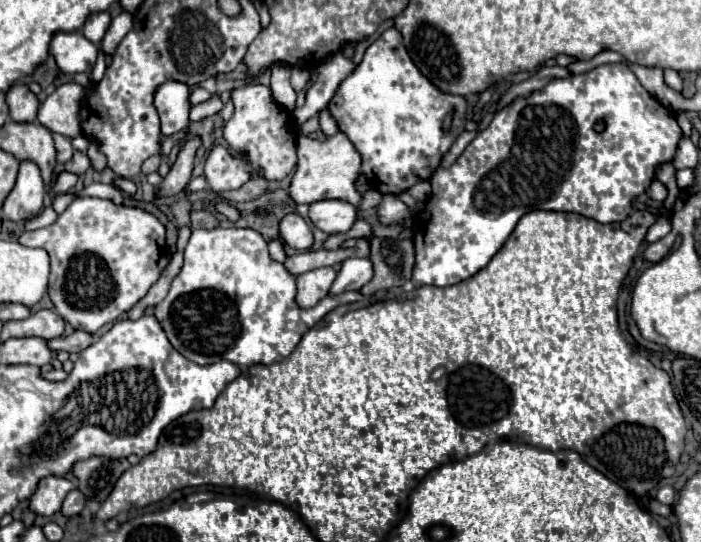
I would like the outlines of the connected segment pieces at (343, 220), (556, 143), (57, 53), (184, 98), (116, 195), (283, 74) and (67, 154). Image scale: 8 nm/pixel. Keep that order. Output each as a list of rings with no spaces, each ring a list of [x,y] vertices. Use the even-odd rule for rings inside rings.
[[[318,200],[310,204],[308,216],[326,234],[344,234],[356,222],[356,206],[346,200]]]
[[[616,62],[616,64],[602,64],[590,72],[584,72],[584,74],[576,74],[576,76],[570,76],[570,78],[556,78],[552,80],[550,84],[546,84],[542,90],[538,92],[532,92],[530,98],[518,98],[514,100],[510,106],[502,108],[494,118],[492,122],[488,124],[488,128],[484,128],[468,146],[466,150],[460,154],[460,158],[450,166],[450,168],[438,168],[432,176],[432,194],[430,194],[430,200],[426,202],[424,206],[424,212],[418,214],[418,222],[420,224],[414,224],[414,246],[416,246],[416,262],[414,262],[414,276],[412,276],[412,284],[414,288],[420,288],[420,286],[438,286],[438,288],[444,288],[444,286],[452,286],[452,284],[458,284],[462,280],[468,280],[472,278],[478,270],[482,270],[492,258],[494,254],[504,246],[504,242],[508,240],[508,236],[512,234],[514,226],[518,224],[518,220],[532,212],[532,210],[556,210],[556,212],[578,212],[582,216],[588,216],[588,218],[594,218],[602,224],[612,224],[612,222],[622,222],[624,218],[630,216],[632,212],[632,204],[634,200],[644,194],[654,176],[656,176],[656,168],[666,164],[666,162],[672,162],[674,154],[676,154],[676,148],[678,148],[678,142],[682,138],[682,130],[674,118],[674,112],[664,108],[654,96],[650,96],[644,86],[638,82],[636,74],[628,68],[628,64],[624,62]],[[598,122],[604,122],[604,130],[598,132],[594,126]]]
[[[60,32],[52,38],[50,52],[64,74],[80,74],[90,70],[96,64],[98,58],[98,46],[94,46],[90,40],[84,38],[82,32]]]
[[[164,82],[154,92],[154,108],[160,114],[162,134],[166,136],[176,134],[190,124],[188,94],[190,94],[190,88],[182,82]]]
[[[94,182],[90,186],[83,188],[80,192],[74,192],[74,195],[76,197],[92,196],[109,199],[118,205],[122,205],[124,202],[122,192],[119,191],[116,187],[99,182]]]
[[[274,64],[270,66],[272,78],[270,78],[270,88],[272,88],[272,98],[276,104],[284,106],[285,110],[295,109],[296,92],[290,86],[290,66],[286,64]]]
[[[52,134],[52,138],[54,138],[54,144],[56,144],[56,160],[60,164],[68,162],[72,158],[72,154],[74,154],[74,148],[70,144],[70,138],[66,138],[62,134]]]

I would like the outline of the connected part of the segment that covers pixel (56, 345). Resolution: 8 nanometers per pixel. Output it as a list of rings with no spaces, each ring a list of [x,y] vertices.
[[[76,330],[72,336],[58,336],[58,338],[48,340],[48,346],[50,346],[52,352],[66,350],[68,354],[72,354],[72,352],[82,352],[82,350],[88,348],[92,342],[94,342],[94,338],[92,338],[88,332]]]

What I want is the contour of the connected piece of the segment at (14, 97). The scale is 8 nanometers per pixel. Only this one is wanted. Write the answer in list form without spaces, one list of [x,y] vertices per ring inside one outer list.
[[[14,84],[6,94],[6,102],[10,106],[10,118],[14,122],[20,122],[20,124],[36,122],[40,104],[38,104],[38,98],[28,90],[28,86]]]

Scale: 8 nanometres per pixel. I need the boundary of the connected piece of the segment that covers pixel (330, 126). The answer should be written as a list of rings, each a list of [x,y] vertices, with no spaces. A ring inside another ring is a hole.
[[[322,110],[322,112],[318,114],[318,118],[320,118],[320,130],[322,130],[326,136],[334,136],[334,134],[338,132],[338,126],[336,126],[336,122],[334,122],[334,118],[330,116],[328,110]]]

